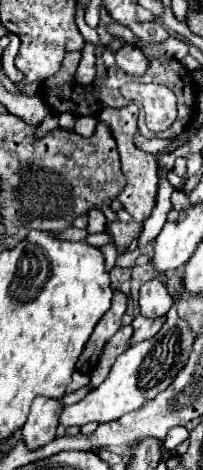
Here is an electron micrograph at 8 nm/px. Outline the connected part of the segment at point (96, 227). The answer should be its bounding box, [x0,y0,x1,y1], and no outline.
[86,209,106,233]

